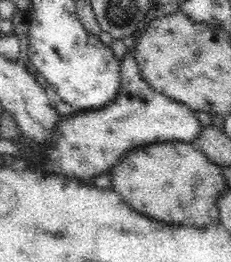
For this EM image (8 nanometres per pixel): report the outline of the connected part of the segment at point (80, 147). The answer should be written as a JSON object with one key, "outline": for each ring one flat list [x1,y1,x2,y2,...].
{"outline":[[131,50,122,58,121,75,120,94,108,106,100,110,77,111,61,119,52,149,45,149,42,153,42,170,89,183,94,176,108,172,130,150,160,142,191,144,202,135,202,124,195,116,196,111,167,98,162,92,154,91,142,79]]}

